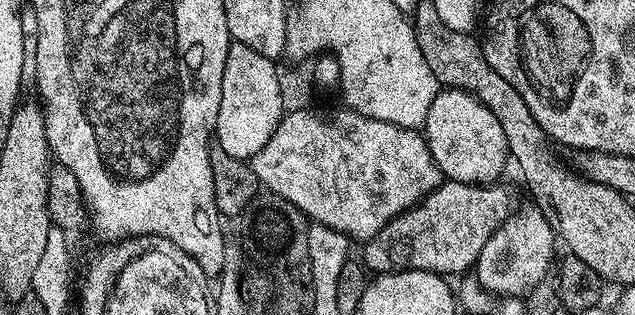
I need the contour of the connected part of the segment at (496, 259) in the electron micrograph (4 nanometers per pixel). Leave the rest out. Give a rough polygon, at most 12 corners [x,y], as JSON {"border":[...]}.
{"border":[[538,211],[511,214],[477,263],[513,295],[547,278],[556,231]]}

